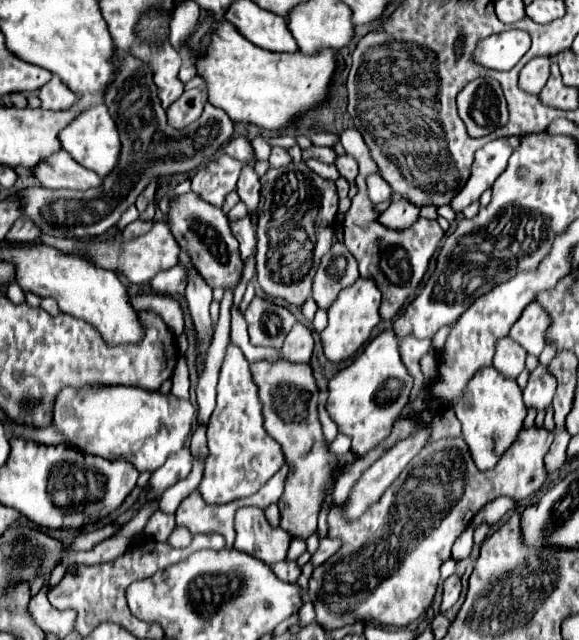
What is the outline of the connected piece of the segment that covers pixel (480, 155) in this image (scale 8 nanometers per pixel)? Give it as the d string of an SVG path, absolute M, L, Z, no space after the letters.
M511 136L511 138L499 138L495 142L489 142L483 146L483 150L477 150L471 178L467 180L465 188L451 200L451 208L455 212L461 212L473 202L479 202L481 194L493 186L495 178L505 170L509 156L513 150L519 146L521 138Z

